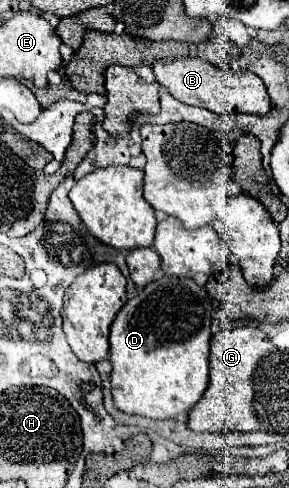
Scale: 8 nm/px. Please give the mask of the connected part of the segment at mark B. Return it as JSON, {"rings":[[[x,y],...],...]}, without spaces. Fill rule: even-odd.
{"rings":[[[183,56],[183,58],[167,58],[159,60],[153,64],[155,78],[161,86],[169,90],[173,98],[177,98],[183,104],[191,106],[201,106],[217,114],[237,114],[237,112],[247,112],[247,114],[267,114],[269,112],[269,96],[265,92],[263,80],[249,72],[231,72],[217,68],[201,58],[193,56]]]}

